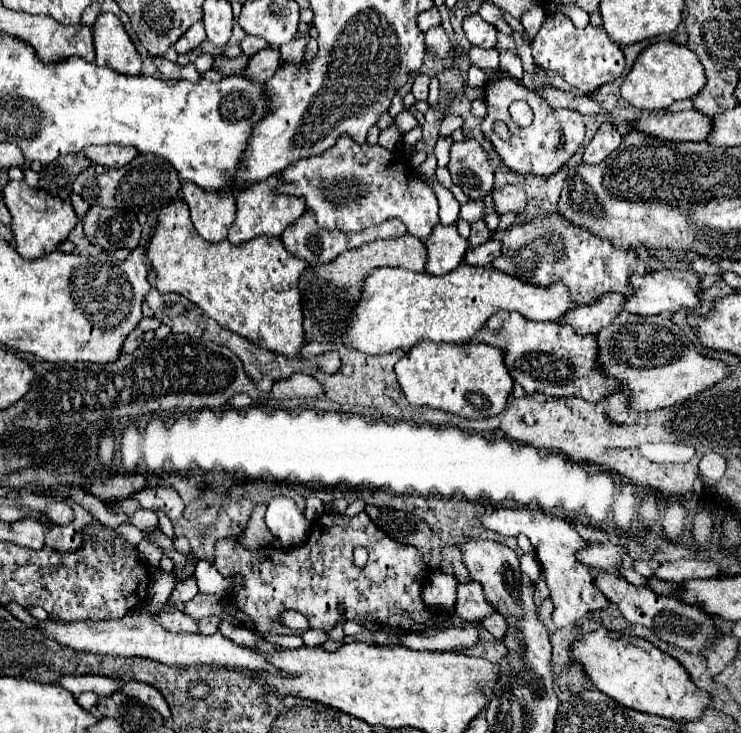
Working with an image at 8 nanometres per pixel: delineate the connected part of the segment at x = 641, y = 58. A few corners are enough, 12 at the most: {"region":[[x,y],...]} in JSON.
{"region":[[656,42],[622,80],[622,98],[662,110],[694,98],[704,66],[692,50]]}

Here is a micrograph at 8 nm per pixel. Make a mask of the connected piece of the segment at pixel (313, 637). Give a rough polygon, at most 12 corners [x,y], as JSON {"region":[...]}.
{"region":[[322,630],[302,632],[306,646],[318,646],[328,638]]}

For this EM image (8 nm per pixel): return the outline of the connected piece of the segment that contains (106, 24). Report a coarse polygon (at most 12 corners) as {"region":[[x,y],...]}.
{"region":[[112,12],[94,22],[96,64],[138,76],[142,58]]}

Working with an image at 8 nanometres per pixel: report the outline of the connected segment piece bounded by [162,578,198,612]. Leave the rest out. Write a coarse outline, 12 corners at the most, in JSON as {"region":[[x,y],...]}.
{"region":[[188,578],[177,584],[162,612],[176,610],[177,602],[188,602],[196,596],[196,580]]}

